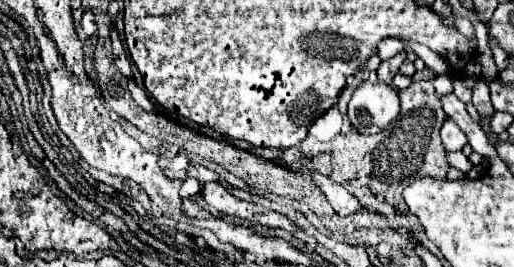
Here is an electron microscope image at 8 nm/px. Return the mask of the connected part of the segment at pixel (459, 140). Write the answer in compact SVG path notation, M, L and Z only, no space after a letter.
M446 119L440 135L442 135L442 143L444 143L446 151L460 151L468 143L468 137L452 119Z

